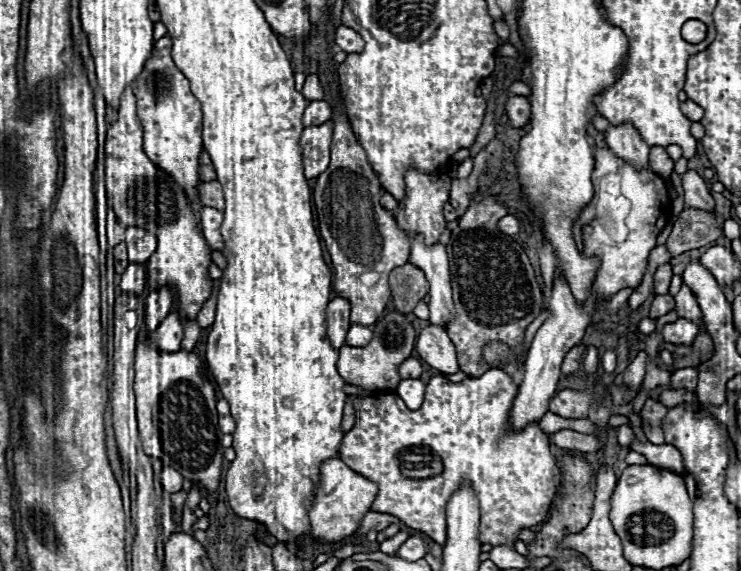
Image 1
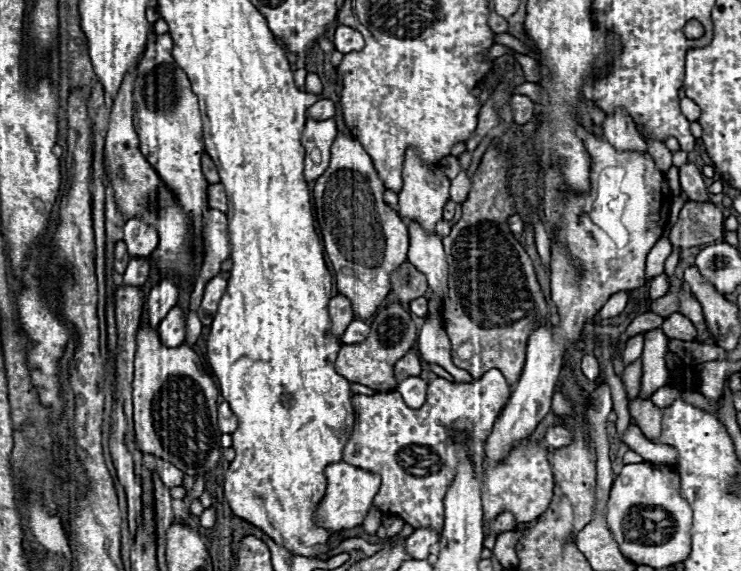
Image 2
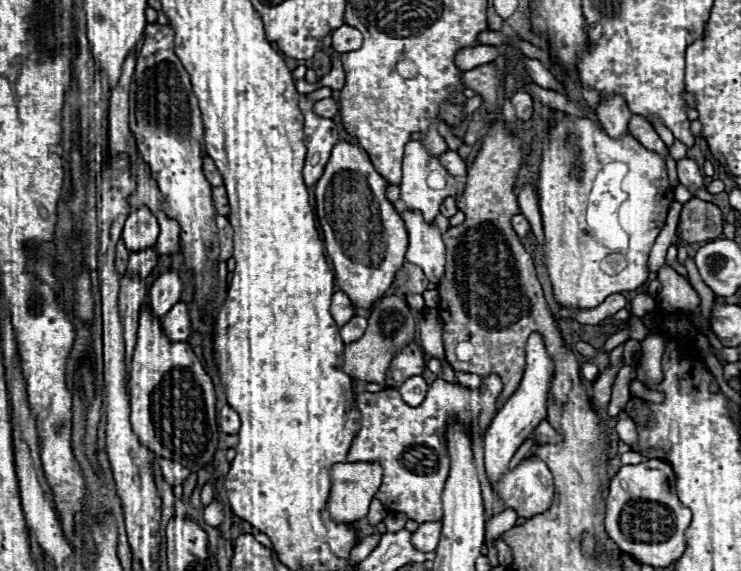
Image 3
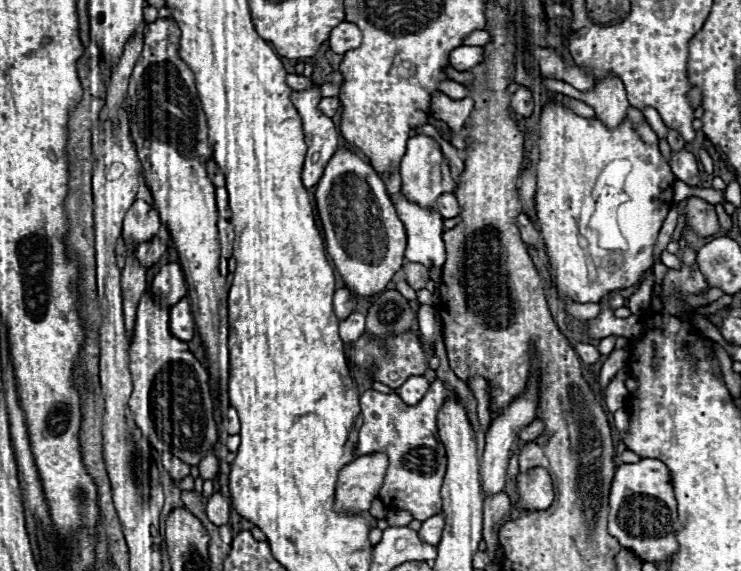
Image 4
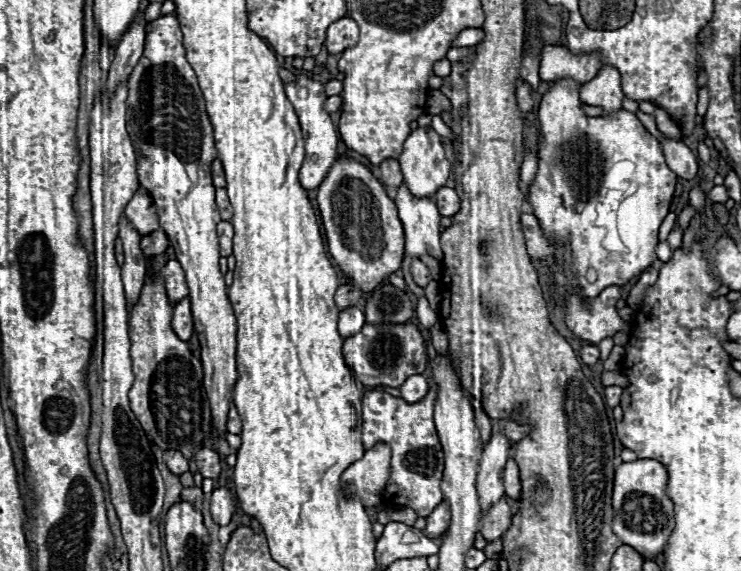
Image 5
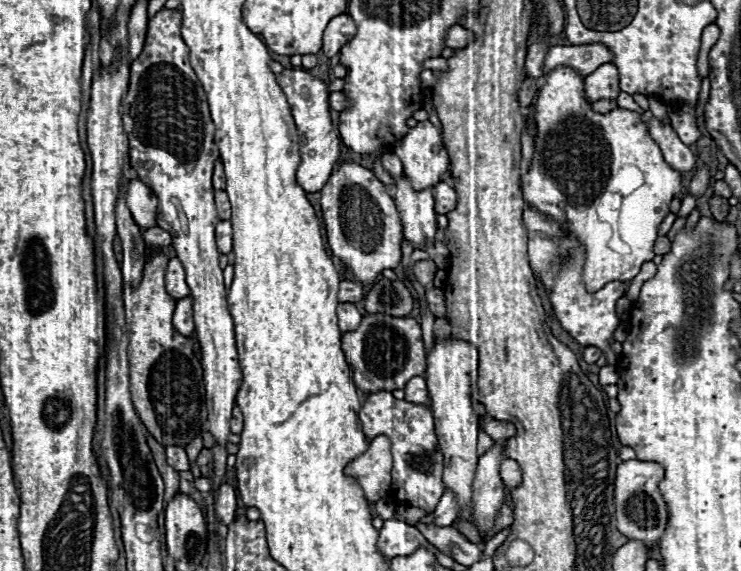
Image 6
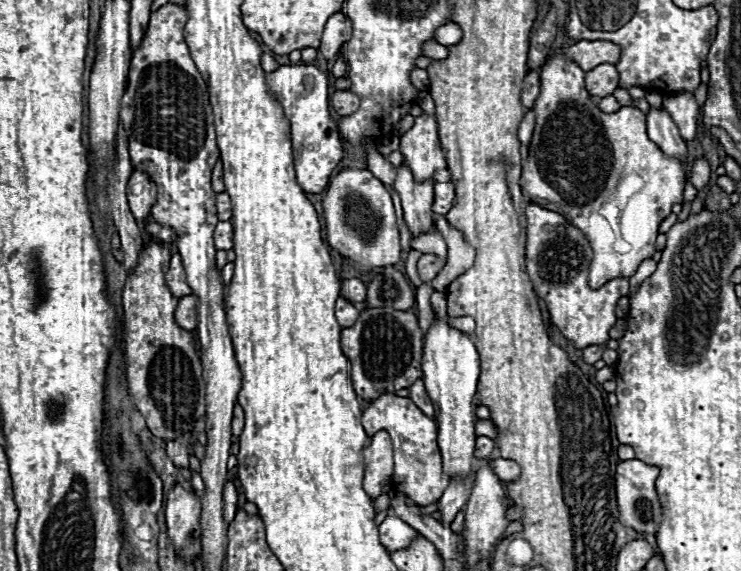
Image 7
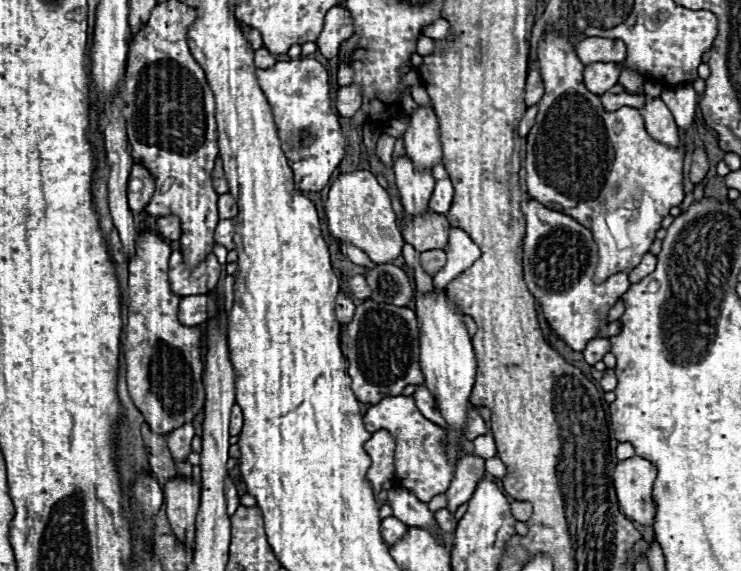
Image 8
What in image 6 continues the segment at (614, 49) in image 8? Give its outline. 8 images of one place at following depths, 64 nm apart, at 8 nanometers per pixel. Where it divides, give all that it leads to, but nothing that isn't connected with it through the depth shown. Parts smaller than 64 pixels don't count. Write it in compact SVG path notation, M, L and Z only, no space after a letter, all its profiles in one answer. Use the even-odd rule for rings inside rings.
M590 44L590 46L550 46L542 72L548 74L560 66L568 66L582 76L592 74L600 64L606 64L612 60L612 52L602 44Z

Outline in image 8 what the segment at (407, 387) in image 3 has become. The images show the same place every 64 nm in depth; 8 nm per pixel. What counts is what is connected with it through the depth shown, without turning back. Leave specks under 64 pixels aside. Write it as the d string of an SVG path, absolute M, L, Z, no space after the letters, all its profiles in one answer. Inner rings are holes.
M418 384L418 386L416 386L416 392L414 392L412 396L414 396L414 400L416 400L416 406L420 408L420 412L422 412L428 420L432 420L432 422L438 424L438 426L444 426L444 418L440 416L438 408L436 408L436 402L434 402L434 398L430 396L430 392L426 390L424 384Z

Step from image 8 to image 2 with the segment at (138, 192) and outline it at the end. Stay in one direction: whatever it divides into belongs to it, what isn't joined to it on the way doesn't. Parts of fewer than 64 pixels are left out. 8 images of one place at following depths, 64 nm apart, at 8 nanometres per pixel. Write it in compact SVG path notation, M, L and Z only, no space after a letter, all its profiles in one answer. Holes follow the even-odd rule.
M128 220L124 224L124 242L132 258L146 258L158 246L158 236L154 228L148 228L142 220Z

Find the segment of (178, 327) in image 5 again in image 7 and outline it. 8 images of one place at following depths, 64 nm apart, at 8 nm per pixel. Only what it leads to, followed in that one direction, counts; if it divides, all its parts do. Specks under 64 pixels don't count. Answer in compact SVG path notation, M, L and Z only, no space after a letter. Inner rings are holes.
M182 296L174 318L182 330L192 332L196 328L196 296Z

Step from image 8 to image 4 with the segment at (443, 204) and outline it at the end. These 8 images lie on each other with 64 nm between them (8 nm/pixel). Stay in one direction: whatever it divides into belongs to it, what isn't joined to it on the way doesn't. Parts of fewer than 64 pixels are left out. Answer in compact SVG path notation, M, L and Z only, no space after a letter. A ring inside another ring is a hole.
M444 194L444 196L440 196L436 208L438 208L438 212L442 214L442 218L454 218L454 216L458 216L458 212L460 212L454 194Z

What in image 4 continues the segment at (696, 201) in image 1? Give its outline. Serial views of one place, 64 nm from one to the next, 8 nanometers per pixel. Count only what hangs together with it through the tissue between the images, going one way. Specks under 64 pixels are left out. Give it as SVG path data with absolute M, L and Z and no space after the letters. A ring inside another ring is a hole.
M682 150L682 152L672 152L672 172L678 180L686 182L688 186L700 186L700 172L698 172L698 162L696 158Z

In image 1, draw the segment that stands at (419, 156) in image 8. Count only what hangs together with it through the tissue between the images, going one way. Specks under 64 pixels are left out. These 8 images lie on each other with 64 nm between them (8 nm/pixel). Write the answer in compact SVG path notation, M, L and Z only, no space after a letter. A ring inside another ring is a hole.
M416 170L406 172L406 198L400 202L400 210L396 210L396 220L400 230L404 230L408 236L420 234L424 238L426 246L438 244L440 236L444 232L446 220L442 216L442 208L450 198L450 178L448 176L428 176ZM442 226L442 228L438 228Z

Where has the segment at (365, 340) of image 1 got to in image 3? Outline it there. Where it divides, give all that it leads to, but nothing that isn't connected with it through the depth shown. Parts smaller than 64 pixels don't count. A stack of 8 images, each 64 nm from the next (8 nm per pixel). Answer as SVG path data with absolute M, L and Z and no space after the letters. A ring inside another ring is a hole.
M354 316L342 330L340 330L340 336L344 340L344 344L350 344L350 342L356 342L364 336L366 332L366 326L368 326L368 320L364 316Z

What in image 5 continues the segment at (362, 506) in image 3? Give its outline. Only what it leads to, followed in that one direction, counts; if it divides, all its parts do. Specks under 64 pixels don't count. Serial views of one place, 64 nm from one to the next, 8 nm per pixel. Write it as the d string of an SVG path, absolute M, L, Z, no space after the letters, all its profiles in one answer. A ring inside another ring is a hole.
M386 444L366 450L360 460L350 464L342 474L342 490L346 496L358 496L364 508L382 502L382 490L388 482L390 452Z

